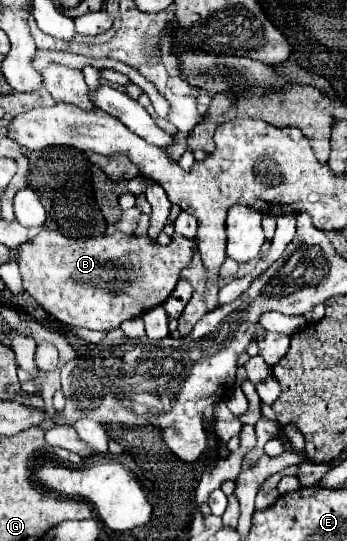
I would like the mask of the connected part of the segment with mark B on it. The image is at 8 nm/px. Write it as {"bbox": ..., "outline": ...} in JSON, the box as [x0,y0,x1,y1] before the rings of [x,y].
{"bbox":[18,229,196,331],"outline":[[[44,229],[34,241],[20,247],[18,265],[24,281],[24,289],[58,321],[70,327],[86,327],[96,331],[112,331],[120,327],[122,321],[144,315],[148,309],[164,303],[174,291],[180,271],[190,265],[196,241],[190,241],[182,235],[174,235],[168,247],[152,243],[148,235],[124,235],[116,233],[114,237],[90,237],[90,239],[68,239],[56,231]]]}

